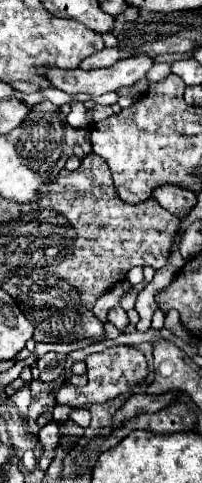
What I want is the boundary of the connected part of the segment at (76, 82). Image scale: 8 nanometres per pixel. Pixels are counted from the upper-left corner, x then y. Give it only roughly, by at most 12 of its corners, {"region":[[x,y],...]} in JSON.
{"region":[[136,55],[96,71],[46,69],[52,87],[104,95],[136,85],[154,59]]}

